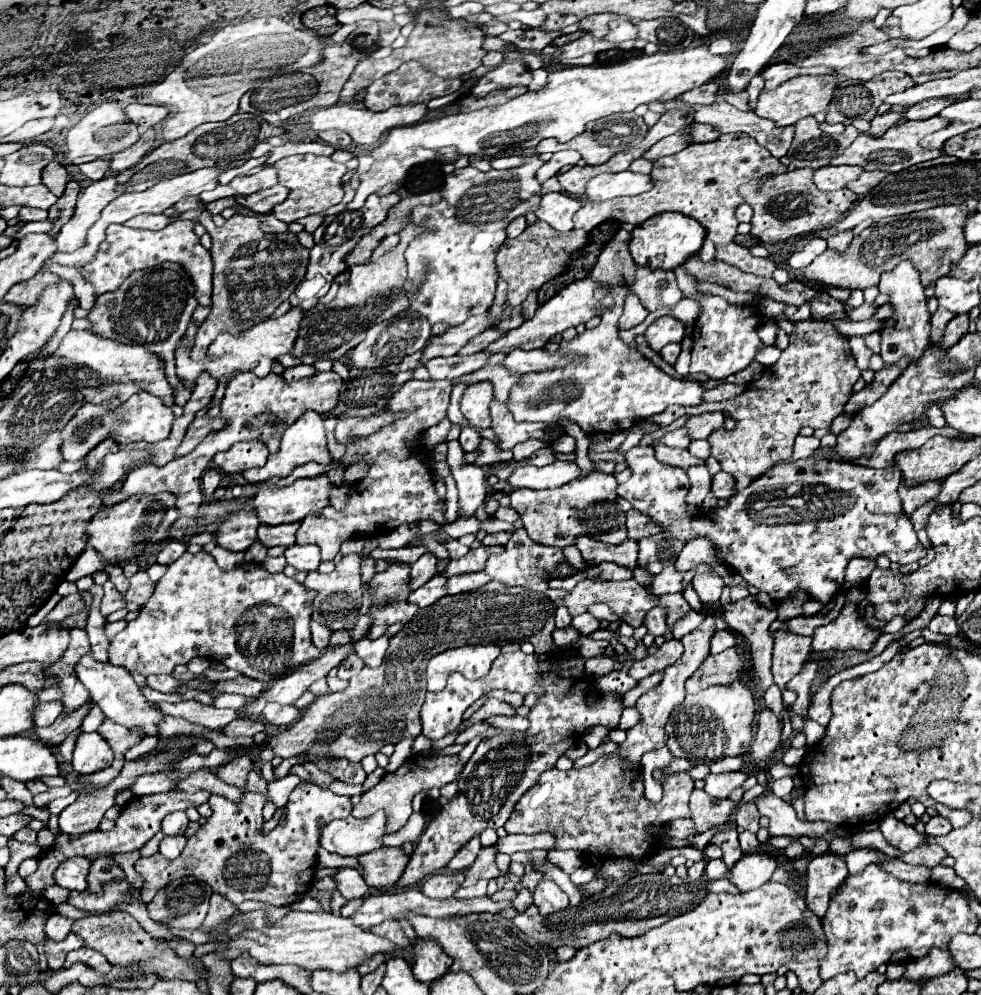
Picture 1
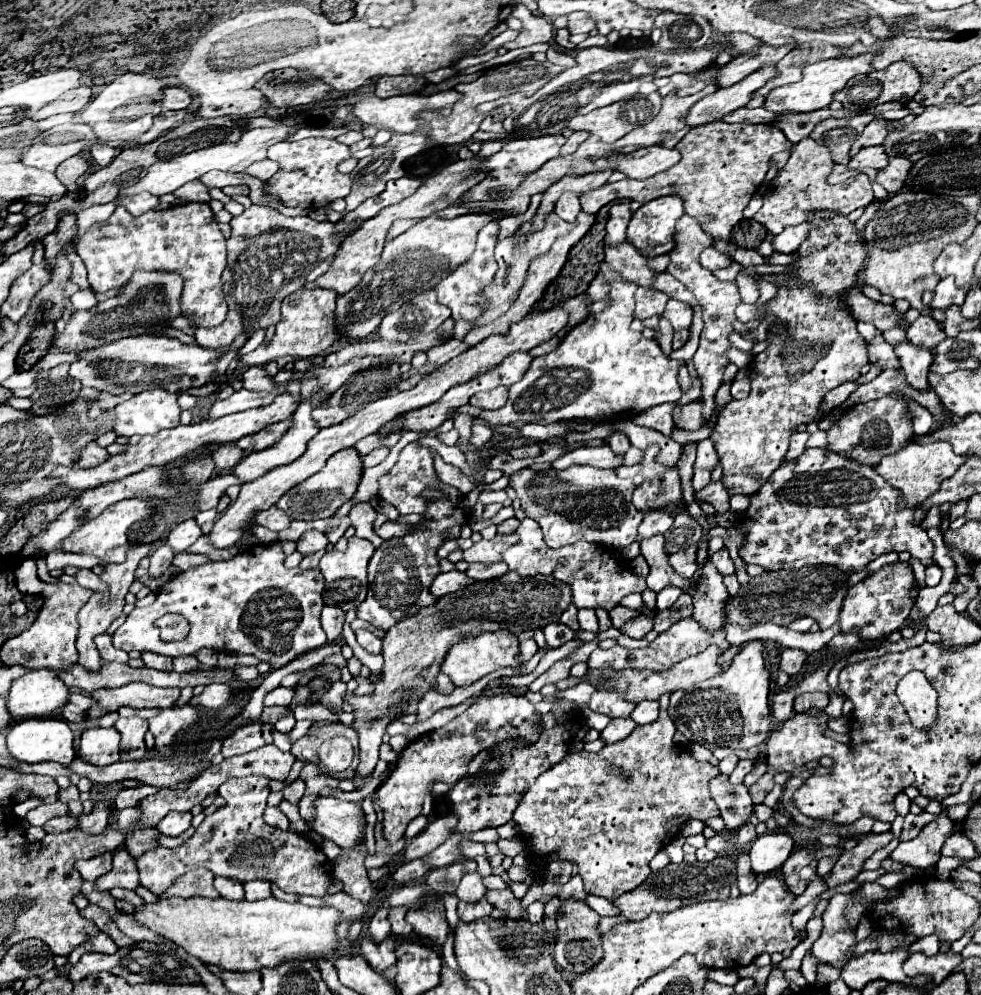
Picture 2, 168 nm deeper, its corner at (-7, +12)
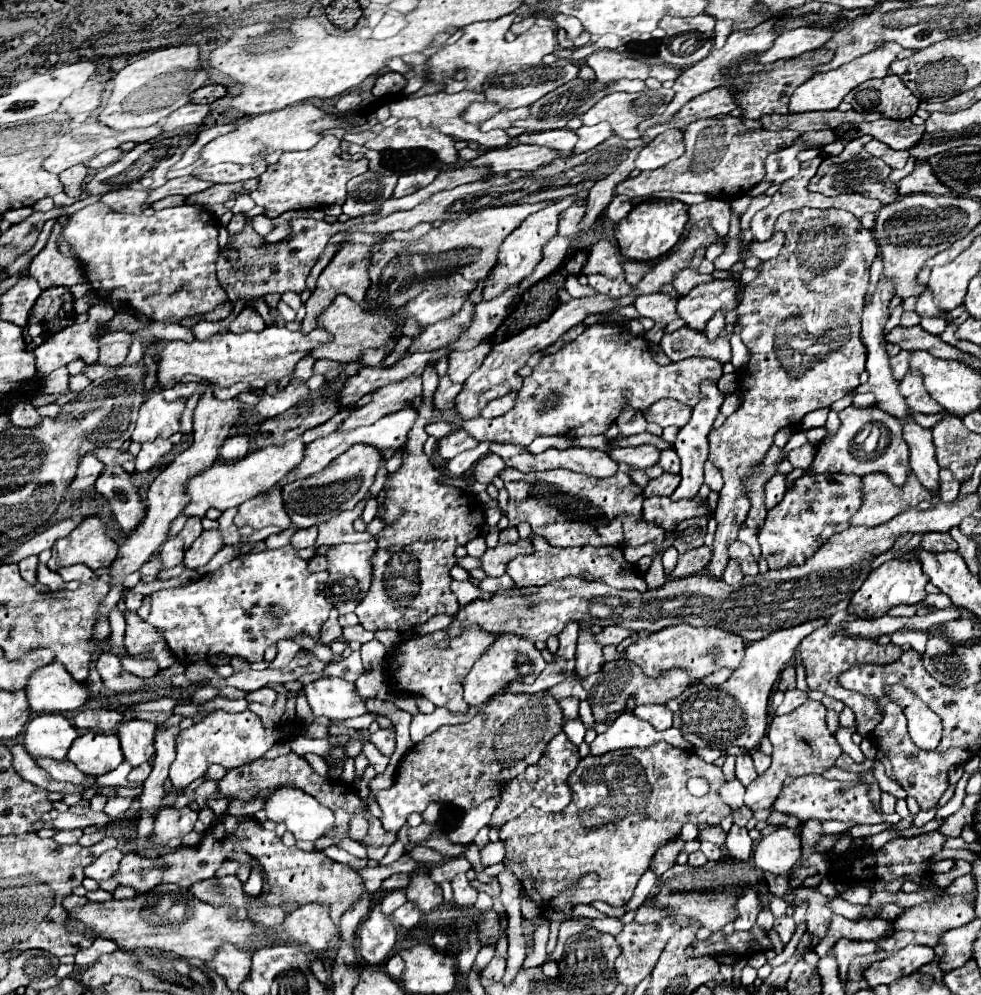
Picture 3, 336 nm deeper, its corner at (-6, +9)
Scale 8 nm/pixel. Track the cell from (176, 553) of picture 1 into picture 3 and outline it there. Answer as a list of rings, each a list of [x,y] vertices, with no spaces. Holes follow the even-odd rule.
[[[191,516],[191,518],[187,518],[187,524],[185,524],[185,528],[179,532],[179,536],[185,540],[185,548],[189,548],[199,536],[201,536],[201,532],[203,532],[203,526],[201,526],[201,518],[195,518],[195,516]]]

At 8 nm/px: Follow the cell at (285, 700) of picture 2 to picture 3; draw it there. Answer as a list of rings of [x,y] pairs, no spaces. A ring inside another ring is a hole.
[[[261,688],[257,692],[247,694],[249,702],[259,702],[259,704],[265,704],[265,706],[273,706],[275,698],[277,698],[277,692],[273,688]]]

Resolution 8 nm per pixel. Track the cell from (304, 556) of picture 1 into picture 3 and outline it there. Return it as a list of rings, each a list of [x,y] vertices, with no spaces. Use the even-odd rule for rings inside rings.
[[[311,526],[311,528],[305,528],[305,530],[297,530],[293,536],[291,536],[291,546],[293,548],[307,548],[307,546],[313,546],[315,544],[315,538],[317,538],[317,526]]]

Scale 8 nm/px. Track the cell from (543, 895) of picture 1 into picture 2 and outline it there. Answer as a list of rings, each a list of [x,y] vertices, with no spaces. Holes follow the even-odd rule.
[[[562,899],[560,915],[556,917],[556,947],[554,947],[554,959],[562,969],[568,969],[572,973],[582,973],[590,969],[598,959],[602,959],[602,945],[600,935],[594,929],[600,915],[592,911],[586,903],[578,899]]]

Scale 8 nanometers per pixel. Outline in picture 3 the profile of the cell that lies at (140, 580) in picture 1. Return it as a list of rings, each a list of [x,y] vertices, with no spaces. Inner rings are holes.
[[[179,536],[169,538],[163,546],[161,546],[161,562],[165,568],[173,568],[177,564],[181,564],[183,560],[183,540]]]

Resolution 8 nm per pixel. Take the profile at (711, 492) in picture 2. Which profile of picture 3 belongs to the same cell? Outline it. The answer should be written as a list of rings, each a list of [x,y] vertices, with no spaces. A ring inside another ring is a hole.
[[[651,496],[643,502],[643,516],[649,522],[657,522],[665,530],[673,530],[685,518],[709,516],[709,506],[699,498],[693,498],[693,502],[671,502],[669,498]]]

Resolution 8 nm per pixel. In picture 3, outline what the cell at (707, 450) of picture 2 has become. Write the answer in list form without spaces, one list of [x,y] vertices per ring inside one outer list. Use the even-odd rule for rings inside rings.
[[[705,462],[705,484],[707,484],[713,492],[719,492],[719,490],[723,488],[721,472],[719,472],[711,462]]]

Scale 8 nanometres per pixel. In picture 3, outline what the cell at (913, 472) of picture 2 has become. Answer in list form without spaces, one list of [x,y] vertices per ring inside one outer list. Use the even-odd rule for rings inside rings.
[[[911,472],[907,484],[897,488],[883,474],[867,474],[863,478],[863,504],[859,512],[849,518],[851,526],[879,526],[909,506],[917,506],[923,500],[931,500],[929,490],[917,482],[917,476]]]

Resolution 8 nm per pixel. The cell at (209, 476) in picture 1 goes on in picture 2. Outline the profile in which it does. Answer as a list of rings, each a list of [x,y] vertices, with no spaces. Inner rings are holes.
[[[236,445],[218,447],[218,449],[214,449],[214,453],[212,453],[212,459],[214,459],[214,465],[216,465],[216,471],[218,471],[218,473],[230,471],[242,457],[244,457],[244,451],[238,449]]]

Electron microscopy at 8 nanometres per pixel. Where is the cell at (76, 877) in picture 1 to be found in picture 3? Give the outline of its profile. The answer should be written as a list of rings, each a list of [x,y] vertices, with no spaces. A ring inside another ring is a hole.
[[[107,850],[103,852],[93,864],[89,864],[85,868],[85,876],[87,878],[93,878],[97,882],[103,882],[103,880],[109,880],[117,870],[119,870],[119,862],[123,858],[123,852],[121,850]]]

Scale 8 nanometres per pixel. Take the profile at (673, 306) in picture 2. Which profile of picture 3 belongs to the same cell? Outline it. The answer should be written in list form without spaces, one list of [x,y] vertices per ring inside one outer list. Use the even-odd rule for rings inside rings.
[[[733,278],[713,280],[709,284],[695,286],[687,296],[681,296],[677,304],[679,316],[693,330],[705,330],[715,312],[731,312],[741,302],[741,284]]]

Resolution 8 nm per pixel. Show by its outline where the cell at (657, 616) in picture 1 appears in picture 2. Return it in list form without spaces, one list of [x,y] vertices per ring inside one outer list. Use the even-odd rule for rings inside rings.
[[[638,615],[634,619],[630,619],[620,631],[632,639],[642,639],[646,633],[650,633],[654,627],[654,617],[646,617],[646,615]]]

